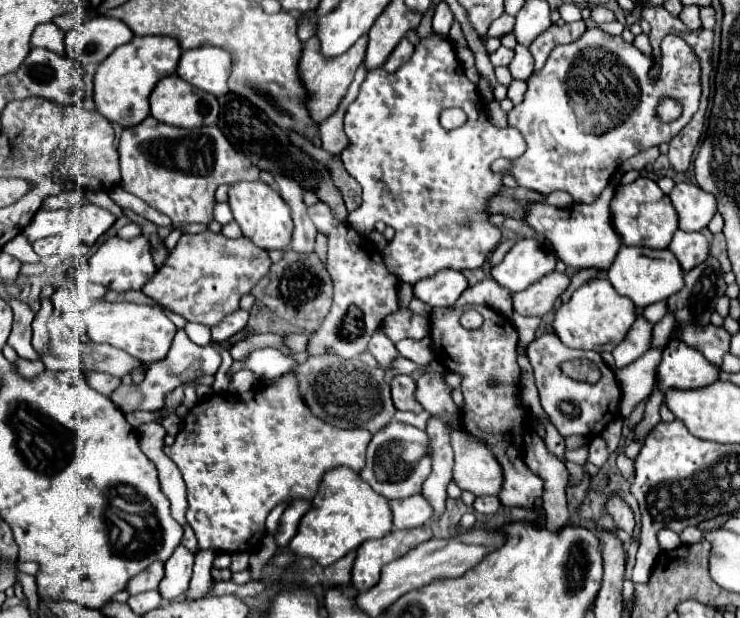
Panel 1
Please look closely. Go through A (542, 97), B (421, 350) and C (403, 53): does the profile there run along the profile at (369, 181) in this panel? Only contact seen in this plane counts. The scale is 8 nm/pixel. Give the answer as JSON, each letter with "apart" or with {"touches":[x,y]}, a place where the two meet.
{"A":{"touches":[525,141]},"B":"apart","C":{"touches":[401,65]}}

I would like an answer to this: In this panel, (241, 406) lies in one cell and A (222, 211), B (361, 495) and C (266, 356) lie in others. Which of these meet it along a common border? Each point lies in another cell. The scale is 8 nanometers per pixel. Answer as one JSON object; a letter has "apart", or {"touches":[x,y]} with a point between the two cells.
{"A":"apart","B":{"touches":[331,469]},"C":{"touches":[281,375]}}

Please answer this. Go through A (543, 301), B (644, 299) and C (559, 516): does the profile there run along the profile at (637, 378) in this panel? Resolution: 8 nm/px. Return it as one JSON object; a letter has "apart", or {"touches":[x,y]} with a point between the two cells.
{"A":"apart","B":"apart","C":"apart"}

